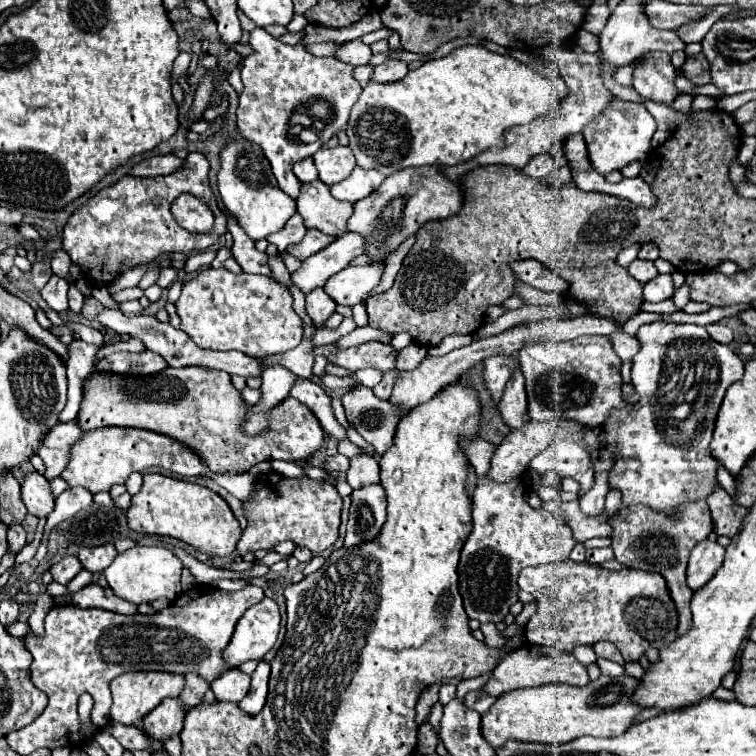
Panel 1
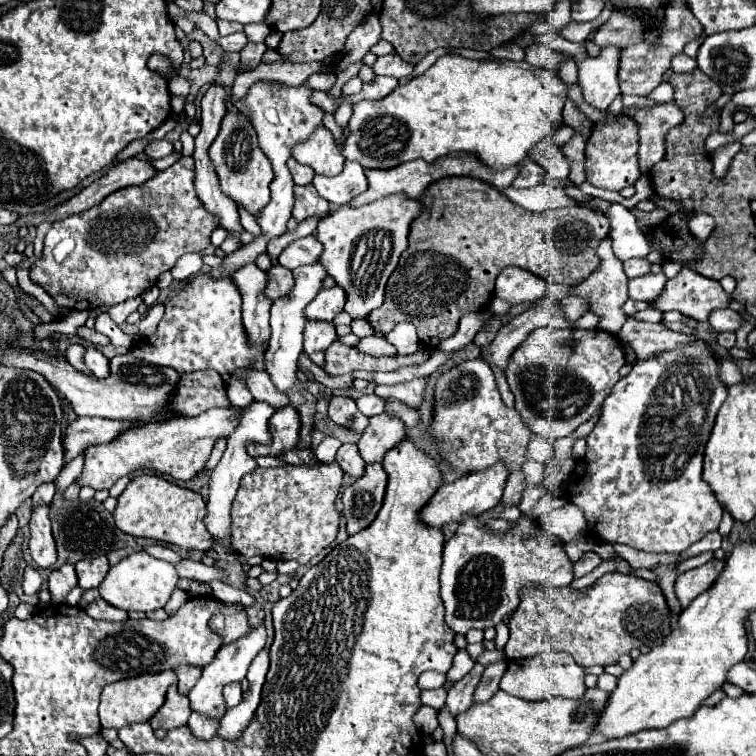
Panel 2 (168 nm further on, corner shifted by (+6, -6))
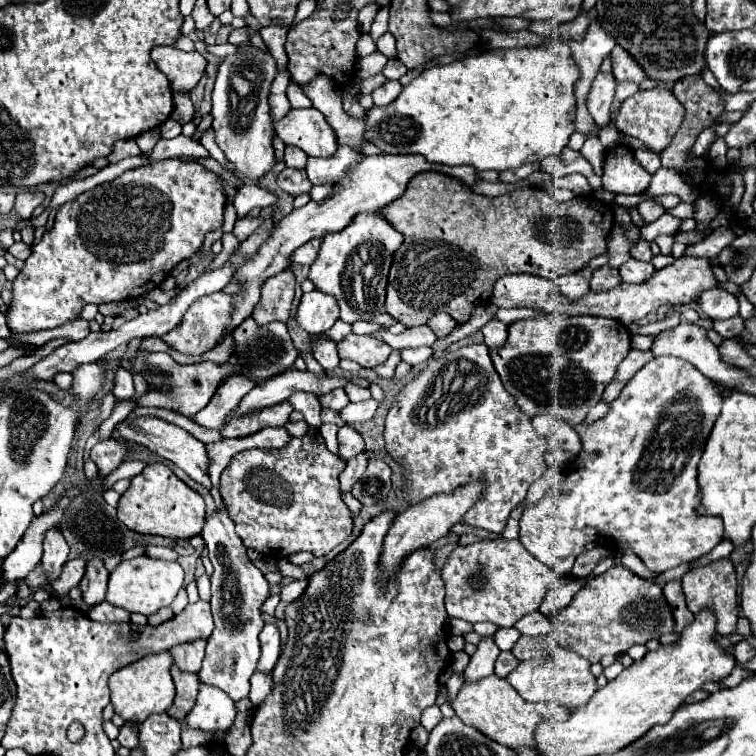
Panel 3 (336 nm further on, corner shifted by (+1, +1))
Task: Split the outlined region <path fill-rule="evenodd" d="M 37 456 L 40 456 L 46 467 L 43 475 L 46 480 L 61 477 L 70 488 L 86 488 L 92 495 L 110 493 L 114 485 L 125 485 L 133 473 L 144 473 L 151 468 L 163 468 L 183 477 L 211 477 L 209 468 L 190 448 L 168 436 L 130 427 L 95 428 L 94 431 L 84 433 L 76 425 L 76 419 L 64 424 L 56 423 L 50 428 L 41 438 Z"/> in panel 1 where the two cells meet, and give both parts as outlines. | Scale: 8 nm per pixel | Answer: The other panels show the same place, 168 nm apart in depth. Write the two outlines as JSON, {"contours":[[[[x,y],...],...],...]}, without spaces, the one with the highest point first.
{"contours":[[[[76,419],[64,424],[56,423],[46,435],[41,438],[41,445],[37,448],[44,466],[44,478],[53,480],[60,477],[69,461],[71,445],[83,436],[84,431],[76,425]]],[[[130,427],[95,428],[94,431],[85,432],[71,445],[68,464],[60,477],[70,488],[86,488],[94,495],[99,492],[110,493],[114,485],[125,485],[133,473],[144,473],[151,468],[163,468],[183,477],[211,477],[209,468],[185,444],[163,434]]]]}

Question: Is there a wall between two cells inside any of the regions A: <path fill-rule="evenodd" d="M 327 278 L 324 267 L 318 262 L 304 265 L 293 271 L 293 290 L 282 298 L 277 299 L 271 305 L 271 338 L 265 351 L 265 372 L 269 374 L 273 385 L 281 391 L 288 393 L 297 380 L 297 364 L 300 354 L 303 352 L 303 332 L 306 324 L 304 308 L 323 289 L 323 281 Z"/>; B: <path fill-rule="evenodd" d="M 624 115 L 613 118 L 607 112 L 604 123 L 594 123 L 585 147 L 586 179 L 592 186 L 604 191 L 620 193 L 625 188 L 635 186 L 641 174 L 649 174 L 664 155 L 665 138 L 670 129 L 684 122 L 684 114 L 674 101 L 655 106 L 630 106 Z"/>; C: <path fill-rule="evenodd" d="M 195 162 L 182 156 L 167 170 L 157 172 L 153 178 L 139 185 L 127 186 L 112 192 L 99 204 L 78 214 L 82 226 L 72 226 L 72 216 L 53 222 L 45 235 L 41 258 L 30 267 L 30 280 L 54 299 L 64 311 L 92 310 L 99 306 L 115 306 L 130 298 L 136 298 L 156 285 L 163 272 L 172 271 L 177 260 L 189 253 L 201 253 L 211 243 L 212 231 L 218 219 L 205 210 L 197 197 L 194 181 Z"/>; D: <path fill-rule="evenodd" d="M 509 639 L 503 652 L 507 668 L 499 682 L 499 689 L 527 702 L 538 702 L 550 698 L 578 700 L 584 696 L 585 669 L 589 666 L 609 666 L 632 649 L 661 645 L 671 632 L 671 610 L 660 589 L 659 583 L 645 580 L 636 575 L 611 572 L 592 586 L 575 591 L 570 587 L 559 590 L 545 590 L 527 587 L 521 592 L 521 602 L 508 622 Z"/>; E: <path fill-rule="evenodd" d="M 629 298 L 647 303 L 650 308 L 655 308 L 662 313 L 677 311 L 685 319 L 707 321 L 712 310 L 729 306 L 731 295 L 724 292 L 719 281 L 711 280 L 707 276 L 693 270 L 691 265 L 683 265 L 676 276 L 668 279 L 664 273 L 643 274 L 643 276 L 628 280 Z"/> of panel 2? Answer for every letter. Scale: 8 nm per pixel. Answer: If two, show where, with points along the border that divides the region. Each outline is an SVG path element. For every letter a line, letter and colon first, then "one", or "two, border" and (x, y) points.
A: one
B: two, border (624, 115), (629, 117), (637, 126), (637, 157), (639, 170), (642, 173)
C: one
D: two, border (507, 661), (510, 659), (532, 657), (536, 653), (553, 648), (566, 652), (585, 668)
E: two, border (669, 279), (663, 285), (659, 296), (647, 303)

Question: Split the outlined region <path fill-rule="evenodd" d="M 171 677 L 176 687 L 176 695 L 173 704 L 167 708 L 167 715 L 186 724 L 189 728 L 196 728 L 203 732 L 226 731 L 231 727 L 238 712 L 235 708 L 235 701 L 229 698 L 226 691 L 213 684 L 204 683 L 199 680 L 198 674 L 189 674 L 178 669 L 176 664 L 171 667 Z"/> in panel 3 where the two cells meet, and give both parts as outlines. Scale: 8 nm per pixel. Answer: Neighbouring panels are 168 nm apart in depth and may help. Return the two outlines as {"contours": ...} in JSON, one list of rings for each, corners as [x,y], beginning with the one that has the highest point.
{"contours":[[[[176,664],[172,665],[170,672],[176,687],[176,695],[173,704],[167,708],[166,713],[183,725],[195,705],[200,680],[198,674],[181,671]]],[[[200,680],[195,705],[184,724],[203,732],[226,731],[231,727],[237,714],[235,701],[229,698],[226,691]]]]}

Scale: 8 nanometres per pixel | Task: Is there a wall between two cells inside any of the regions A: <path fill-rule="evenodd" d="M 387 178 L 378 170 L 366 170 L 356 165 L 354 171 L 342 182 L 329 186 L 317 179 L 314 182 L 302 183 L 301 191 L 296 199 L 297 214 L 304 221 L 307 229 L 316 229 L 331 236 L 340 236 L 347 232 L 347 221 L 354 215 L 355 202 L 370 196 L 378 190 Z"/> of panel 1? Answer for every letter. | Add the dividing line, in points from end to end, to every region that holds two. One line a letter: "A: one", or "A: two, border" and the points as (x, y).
A: two, border (329, 187), (329, 191), (338, 199), (346, 200), (354, 205)

